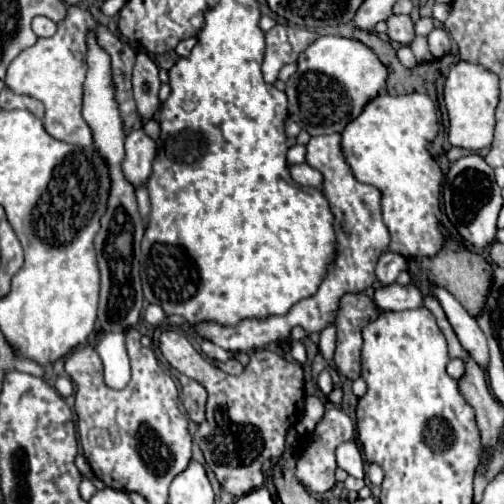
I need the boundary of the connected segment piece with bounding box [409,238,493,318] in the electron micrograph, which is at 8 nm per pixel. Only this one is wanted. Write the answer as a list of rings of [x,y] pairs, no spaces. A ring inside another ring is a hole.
[[[447,238],[445,248],[437,256],[409,260],[409,272],[415,274],[417,278],[427,278],[431,284],[449,290],[473,318],[479,318],[493,282],[493,268],[475,252],[469,252],[463,246],[457,246],[451,238]]]

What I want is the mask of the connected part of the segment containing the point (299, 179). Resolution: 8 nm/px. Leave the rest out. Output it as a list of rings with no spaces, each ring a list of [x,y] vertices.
[[[299,164],[299,166],[291,166],[291,176],[295,178],[297,184],[301,186],[311,186],[311,188],[317,188],[321,190],[323,188],[323,176],[319,170],[311,168],[309,164]]]

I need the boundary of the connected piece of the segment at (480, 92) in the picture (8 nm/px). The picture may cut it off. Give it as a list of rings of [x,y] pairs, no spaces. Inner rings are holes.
[[[459,60],[445,82],[445,102],[449,112],[449,142],[459,148],[481,150],[491,144],[495,128],[495,108],[499,102],[499,78],[481,64]]]

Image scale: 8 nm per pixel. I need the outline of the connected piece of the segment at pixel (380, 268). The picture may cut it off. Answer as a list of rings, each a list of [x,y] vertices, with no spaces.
[[[383,254],[377,262],[377,268],[375,268],[375,274],[377,274],[377,280],[381,286],[389,286],[391,282],[397,280],[397,276],[407,270],[407,260],[399,254]]]

